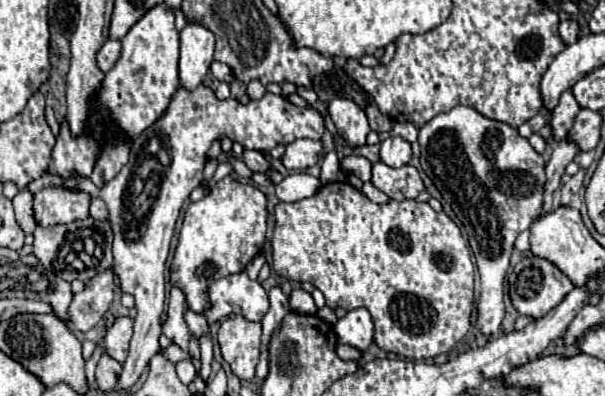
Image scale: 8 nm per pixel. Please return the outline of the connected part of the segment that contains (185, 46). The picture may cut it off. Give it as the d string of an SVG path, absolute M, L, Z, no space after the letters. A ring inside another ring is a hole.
M188 22L180 30L180 84L188 90L204 82L212 64L214 34L200 22Z

